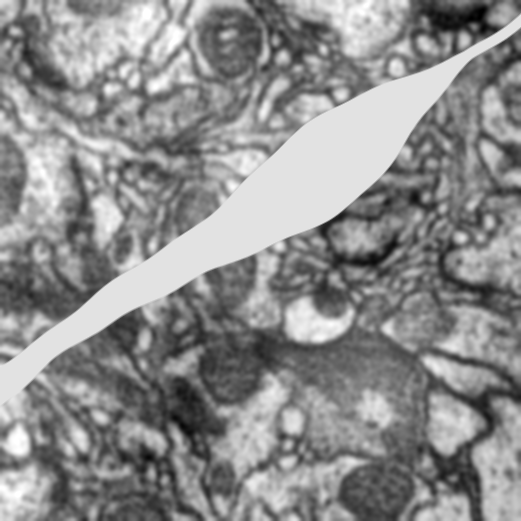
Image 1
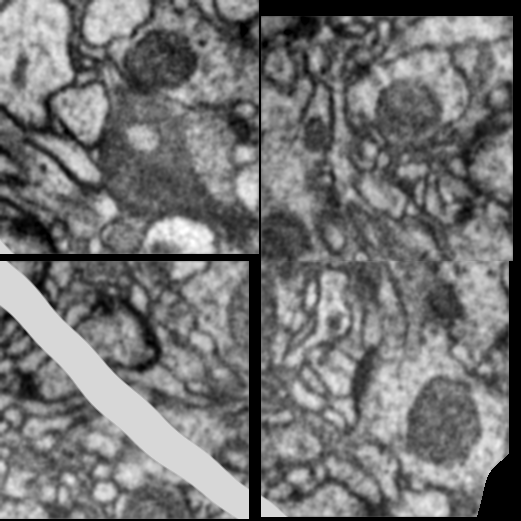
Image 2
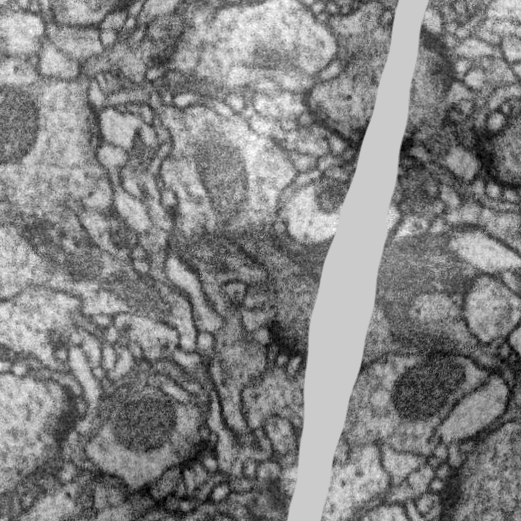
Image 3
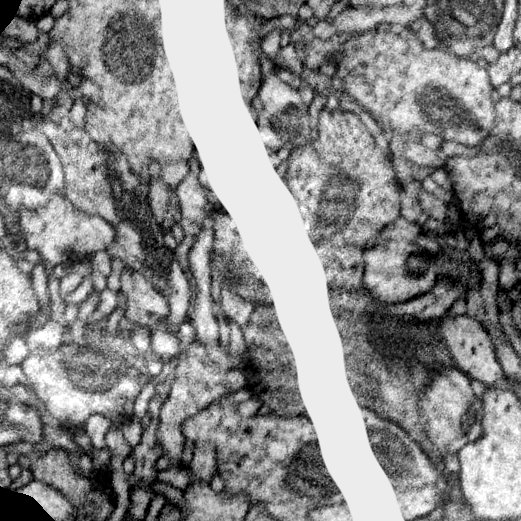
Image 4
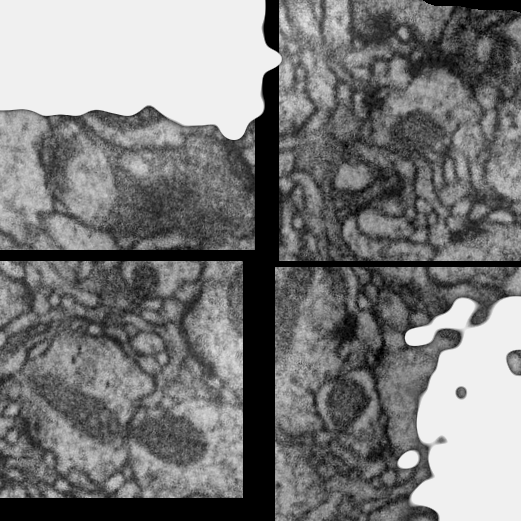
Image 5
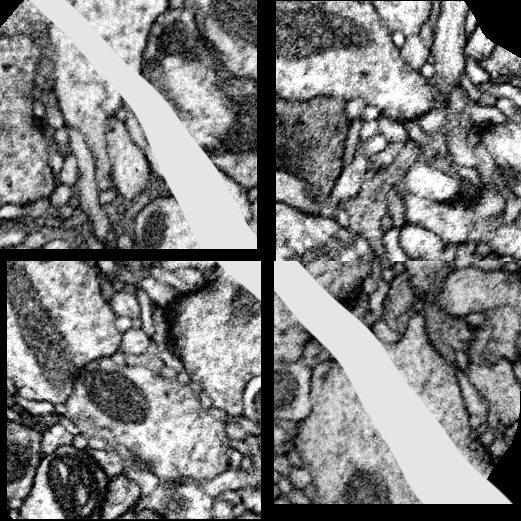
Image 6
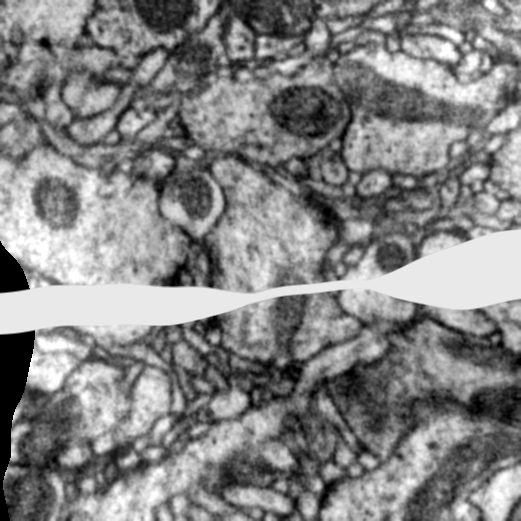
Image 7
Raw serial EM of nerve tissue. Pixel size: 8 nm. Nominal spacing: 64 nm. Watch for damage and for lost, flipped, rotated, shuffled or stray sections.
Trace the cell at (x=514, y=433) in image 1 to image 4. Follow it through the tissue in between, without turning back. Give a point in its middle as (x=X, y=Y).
(x=513, y=470)

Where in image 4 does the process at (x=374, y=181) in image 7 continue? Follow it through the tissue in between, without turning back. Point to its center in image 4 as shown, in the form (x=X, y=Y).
(x=434, y=208)

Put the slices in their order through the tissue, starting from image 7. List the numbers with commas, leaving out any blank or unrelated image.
7, 6, 5, 4, 3, 2, 1

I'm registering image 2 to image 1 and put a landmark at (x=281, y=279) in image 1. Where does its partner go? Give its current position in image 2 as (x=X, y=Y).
(x=203, y=302)

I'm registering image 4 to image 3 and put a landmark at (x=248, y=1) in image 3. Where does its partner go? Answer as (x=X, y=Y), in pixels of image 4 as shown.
(x=448, y=56)

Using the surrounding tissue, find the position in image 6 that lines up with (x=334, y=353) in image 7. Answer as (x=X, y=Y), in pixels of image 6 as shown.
(x=301, y=207)

